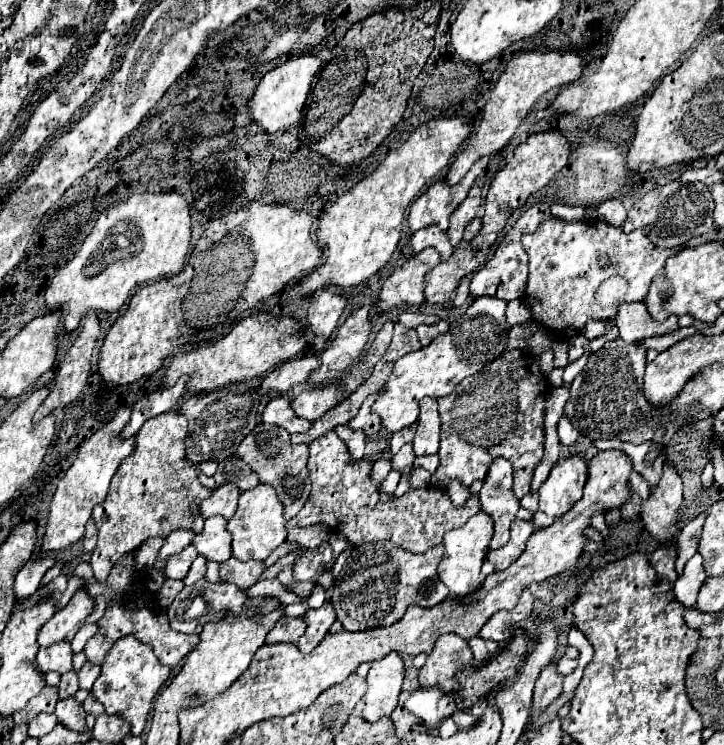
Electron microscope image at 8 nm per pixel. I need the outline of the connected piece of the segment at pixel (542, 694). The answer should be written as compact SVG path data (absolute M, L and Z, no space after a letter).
M550 662L550 664L542 670L542 674L540 674L538 682L536 682L534 698L532 698L530 720L532 720L532 716L534 716L536 712L546 710L546 708L552 704L552 700L556 700L556 698L562 694L562 680L564 680L564 678L558 678L558 674L554 674L554 666L556 666L556 662Z

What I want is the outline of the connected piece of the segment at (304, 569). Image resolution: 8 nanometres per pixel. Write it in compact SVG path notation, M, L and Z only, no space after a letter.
M322 544L316 550L306 550L300 558L294 562L294 578L298 582L310 580L316 582L318 576L332 566L332 548L330 544Z

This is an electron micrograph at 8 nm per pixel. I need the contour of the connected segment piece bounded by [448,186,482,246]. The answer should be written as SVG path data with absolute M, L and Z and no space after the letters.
M472 186L468 198L454 210L452 218L450 218L450 228L448 228L448 236L452 246L458 246L464 234L464 228L476 218L476 210L482 204L482 192L480 186Z

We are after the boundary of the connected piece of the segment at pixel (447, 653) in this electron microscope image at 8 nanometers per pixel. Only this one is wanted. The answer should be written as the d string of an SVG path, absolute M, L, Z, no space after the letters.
M444 634L438 638L432 654L420 670L420 686L450 692L456 670L472 658L472 650L464 638L458 634Z

